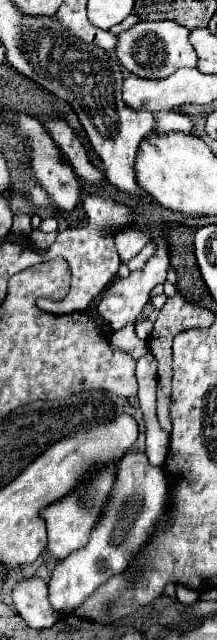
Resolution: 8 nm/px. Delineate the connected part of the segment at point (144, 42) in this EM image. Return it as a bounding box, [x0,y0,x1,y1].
[116,21,198,79]

